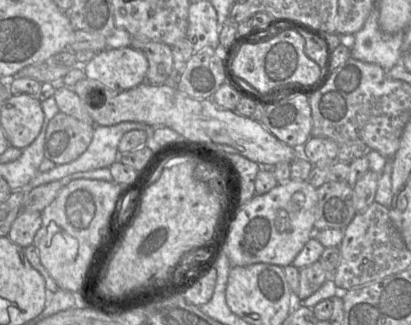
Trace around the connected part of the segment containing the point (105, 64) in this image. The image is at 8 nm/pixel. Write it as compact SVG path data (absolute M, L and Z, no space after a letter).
M131 46L96 52L84 65L86 77L98 80L114 91L128 90L146 81L148 59Z

